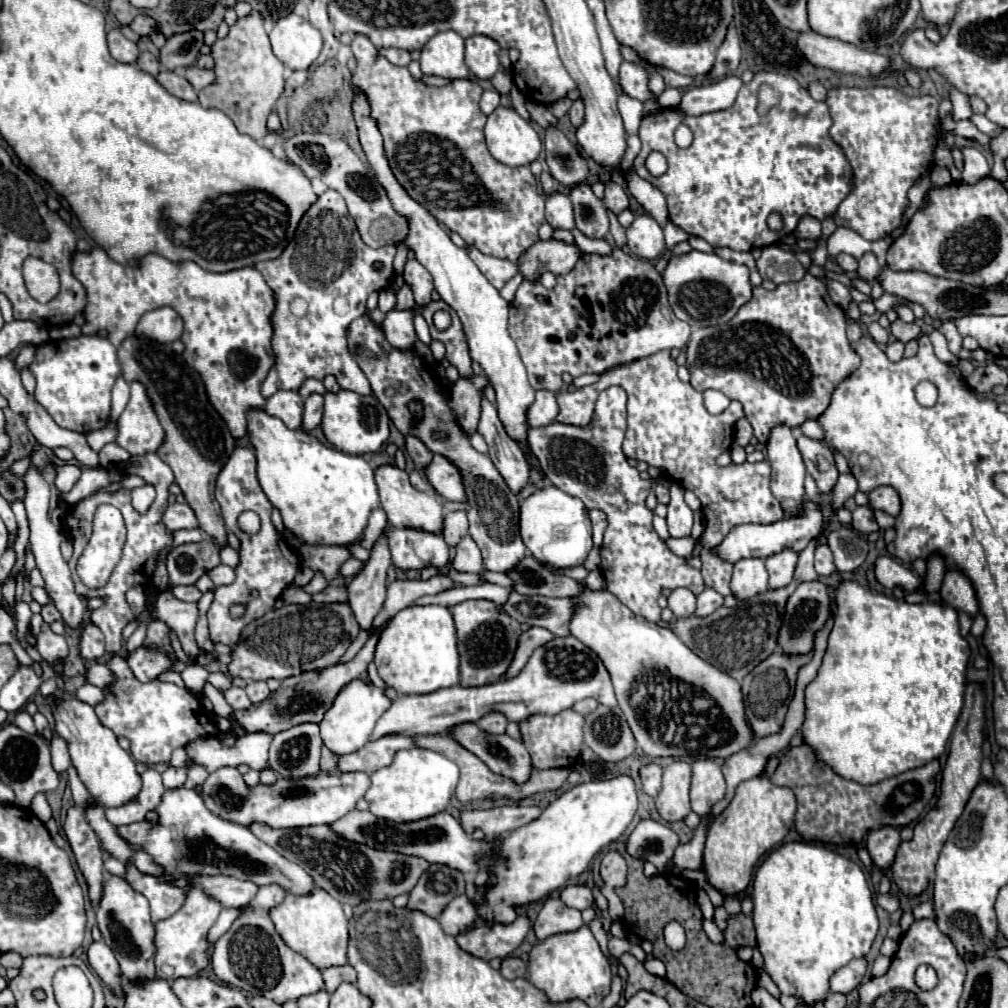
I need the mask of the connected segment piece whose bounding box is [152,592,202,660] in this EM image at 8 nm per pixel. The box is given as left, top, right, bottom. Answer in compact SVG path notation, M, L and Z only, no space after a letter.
M160 592L156 600L156 610L152 618L158 618L172 626L176 636L180 638L182 650L190 660L198 658L202 652L194 640L194 628L198 622L198 606L192 602L182 602L170 592Z

